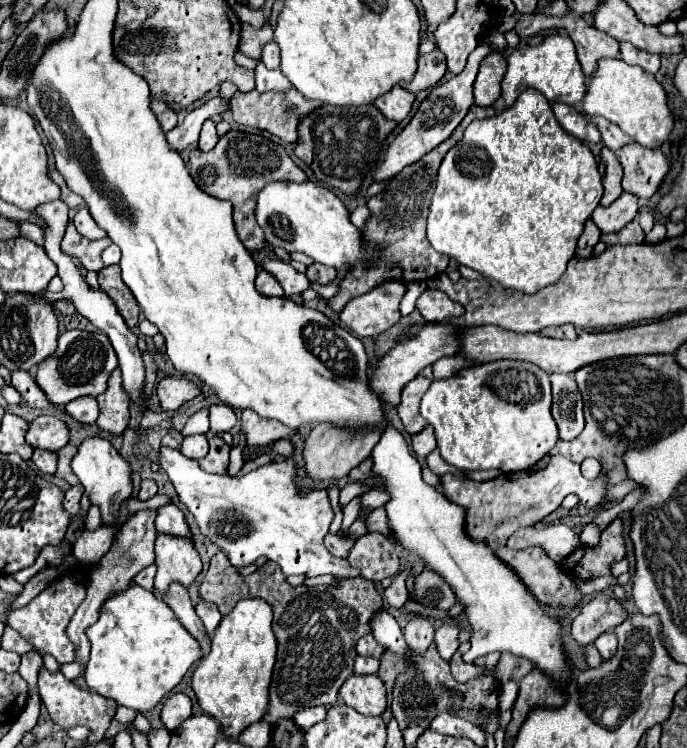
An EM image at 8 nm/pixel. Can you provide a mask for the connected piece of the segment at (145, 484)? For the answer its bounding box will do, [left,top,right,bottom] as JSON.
[139,478,157,500]

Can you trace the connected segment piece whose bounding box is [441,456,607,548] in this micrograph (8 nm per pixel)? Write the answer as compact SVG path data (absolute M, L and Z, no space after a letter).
M551 456L551 462L547 468L537 470L537 472L511 472L511 474L501 474L495 480L489 482L473 482L473 480L461 480L457 476L445 474L441 476L441 486L443 494L463 506L467 510L467 528L469 536L475 540L487 540L491 548L505 546L507 538L523 528L537 524L545 516L549 516L555 508L561 506L563 498L567 494L577 494L581 504L587 508L599 508L605 504L605 484L607 476L600 472L595 480L587 480L579 472L579 464L563 458L563 456Z

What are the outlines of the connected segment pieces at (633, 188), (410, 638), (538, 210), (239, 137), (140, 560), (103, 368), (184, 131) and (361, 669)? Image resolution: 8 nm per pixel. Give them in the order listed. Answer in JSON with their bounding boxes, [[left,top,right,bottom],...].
[[617,142,669,200],[403,616,435,654],[427,90,603,294],[189,130,307,252],[67,510,157,664],[35,330,117,406],[167,96,229,152],[353,656,379,676]]

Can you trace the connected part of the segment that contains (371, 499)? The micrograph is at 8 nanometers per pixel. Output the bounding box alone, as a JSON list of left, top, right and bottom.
[357,488,389,510]

